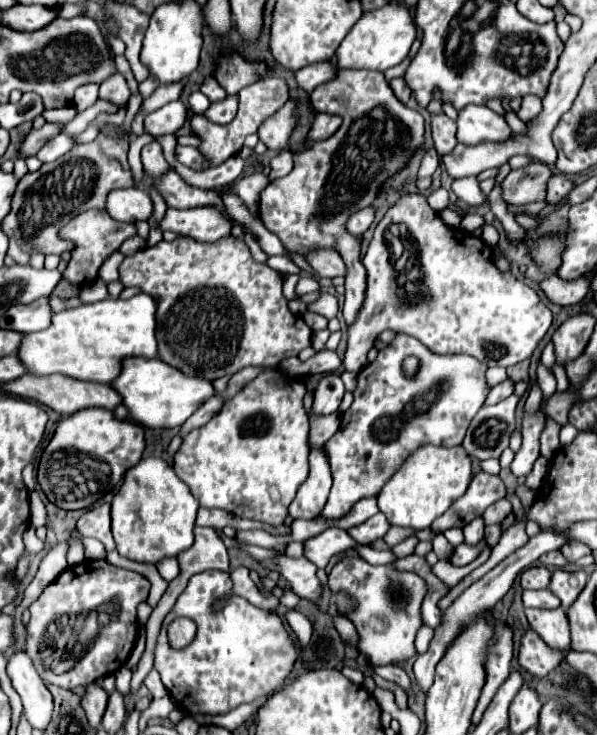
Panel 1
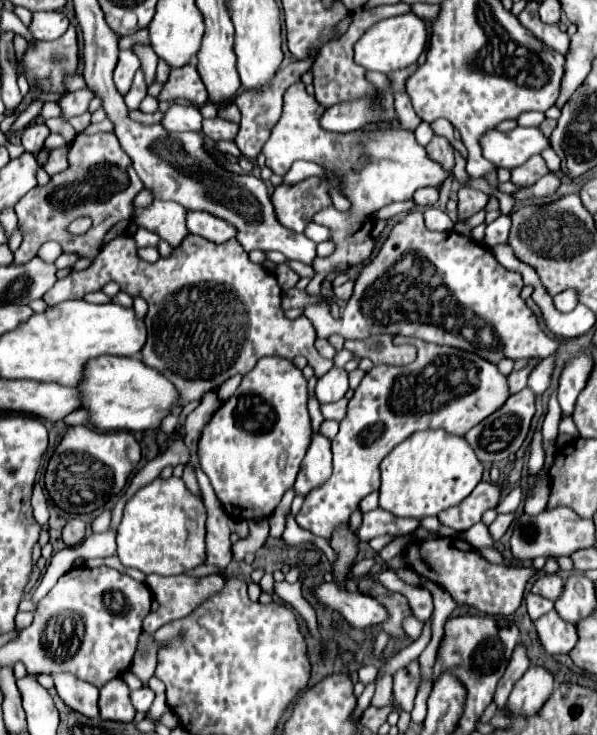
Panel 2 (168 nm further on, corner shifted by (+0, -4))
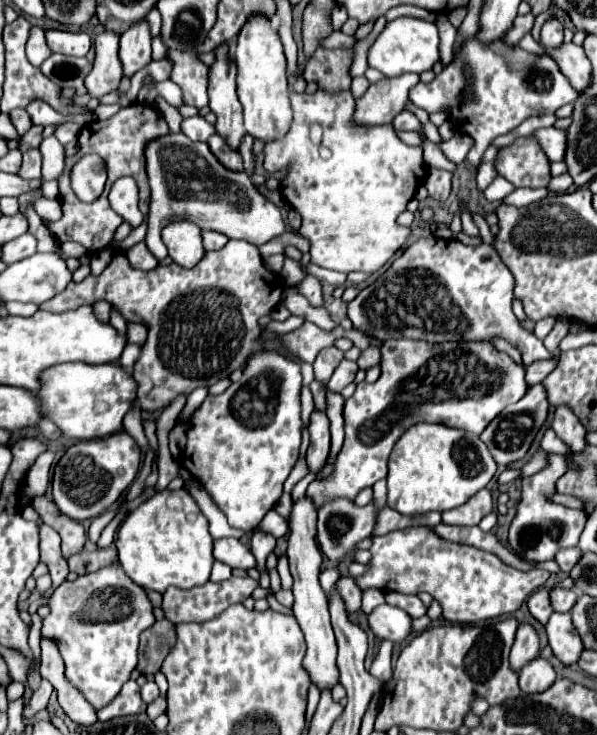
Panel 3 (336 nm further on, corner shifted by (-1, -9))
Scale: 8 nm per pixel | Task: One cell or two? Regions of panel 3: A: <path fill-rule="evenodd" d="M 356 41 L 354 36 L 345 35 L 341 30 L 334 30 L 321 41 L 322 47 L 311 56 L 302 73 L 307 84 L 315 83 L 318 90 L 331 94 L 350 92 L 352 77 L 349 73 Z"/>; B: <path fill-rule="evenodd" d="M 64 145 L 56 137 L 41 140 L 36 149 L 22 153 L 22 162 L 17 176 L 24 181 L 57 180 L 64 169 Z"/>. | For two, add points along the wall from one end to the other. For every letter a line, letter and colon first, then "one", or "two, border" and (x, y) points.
A: two, border (352, 46), (347, 48), (321, 48)
B: two, border (38, 148), (37, 150), (41, 158), (42, 179)

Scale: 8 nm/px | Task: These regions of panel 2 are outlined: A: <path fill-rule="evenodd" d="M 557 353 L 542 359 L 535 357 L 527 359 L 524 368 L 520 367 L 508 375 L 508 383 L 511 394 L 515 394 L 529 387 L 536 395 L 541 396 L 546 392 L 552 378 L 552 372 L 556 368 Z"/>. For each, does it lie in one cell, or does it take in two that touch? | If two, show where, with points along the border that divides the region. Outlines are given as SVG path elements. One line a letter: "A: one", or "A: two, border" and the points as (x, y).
A: two, border (543, 359), (527, 377), (527, 386)

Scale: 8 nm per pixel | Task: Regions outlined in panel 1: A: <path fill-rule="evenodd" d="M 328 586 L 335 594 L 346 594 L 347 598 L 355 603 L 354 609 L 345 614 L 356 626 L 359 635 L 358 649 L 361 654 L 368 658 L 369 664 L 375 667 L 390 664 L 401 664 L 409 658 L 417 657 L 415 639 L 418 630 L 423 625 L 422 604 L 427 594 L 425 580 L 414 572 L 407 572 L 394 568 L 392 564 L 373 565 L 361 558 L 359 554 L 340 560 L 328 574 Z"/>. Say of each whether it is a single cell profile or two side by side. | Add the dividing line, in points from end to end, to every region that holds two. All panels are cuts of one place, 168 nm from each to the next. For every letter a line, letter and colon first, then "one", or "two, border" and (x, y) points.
A: one

